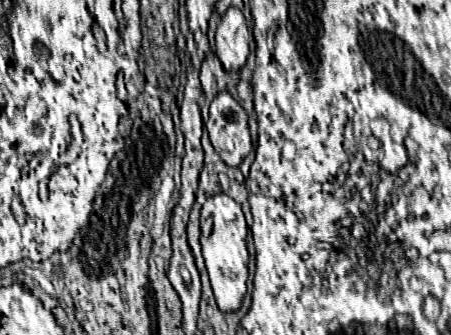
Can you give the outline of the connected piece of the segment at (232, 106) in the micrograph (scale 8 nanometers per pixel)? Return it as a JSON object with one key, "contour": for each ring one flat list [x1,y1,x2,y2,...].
{"contour":[[223,90,213,98,205,126,215,152,227,166,239,166,251,152,247,114,229,92]]}

